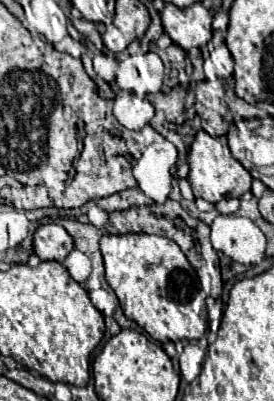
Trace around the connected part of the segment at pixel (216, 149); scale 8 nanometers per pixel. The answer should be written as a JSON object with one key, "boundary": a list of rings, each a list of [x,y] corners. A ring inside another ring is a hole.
{"boundary":[[[198,131],[192,145],[190,145],[190,175],[188,181],[192,185],[194,197],[202,197],[210,203],[218,203],[226,197],[242,197],[246,191],[250,191],[252,175],[242,167],[240,161],[236,161],[226,145],[222,145],[218,139],[210,137],[206,131]]]}

